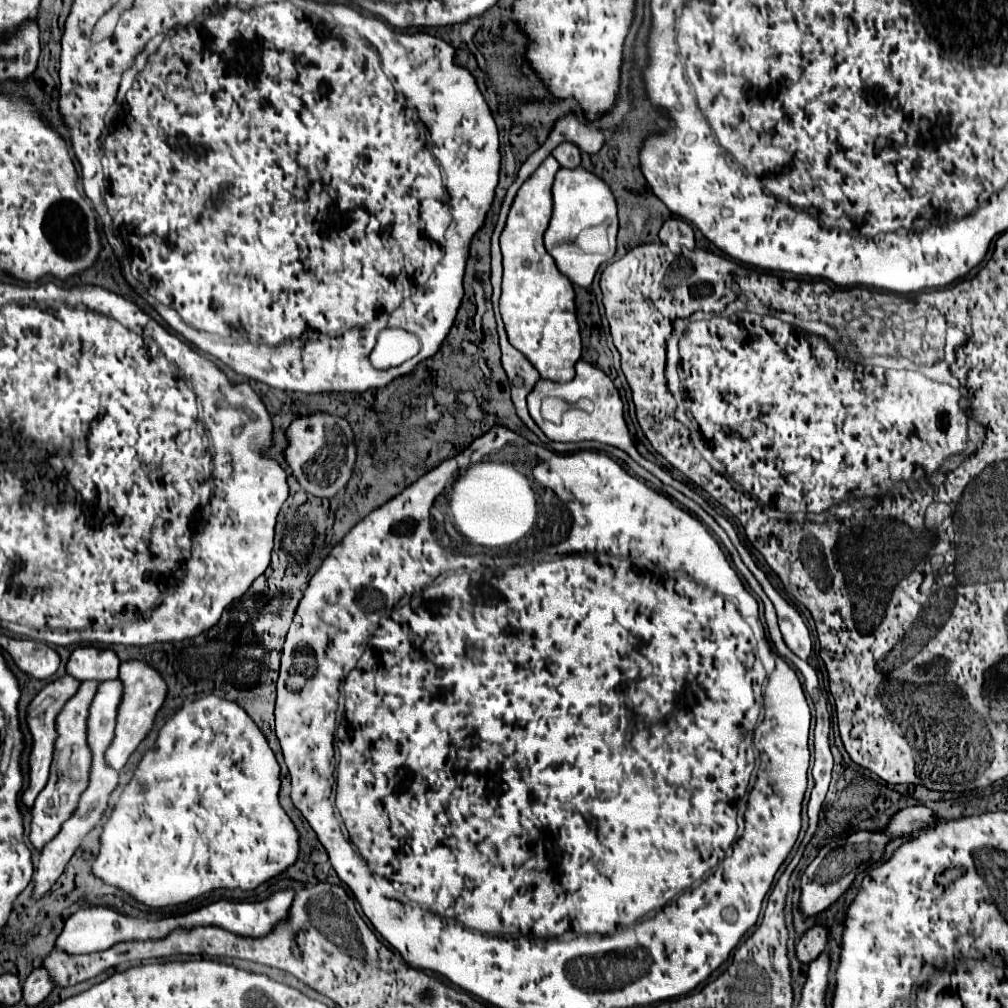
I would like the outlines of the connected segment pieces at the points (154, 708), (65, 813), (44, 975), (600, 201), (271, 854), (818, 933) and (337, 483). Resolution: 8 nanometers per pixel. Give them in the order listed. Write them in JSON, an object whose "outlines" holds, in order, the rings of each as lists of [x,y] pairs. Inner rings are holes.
{"outlines":[[[[139,659],[123,661],[121,669],[119,669],[119,679],[125,685],[125,695],[123,695],[119,715],[117,715],[115,739],[113,739],[113,743],[111,743],[111,747],[107,749],[107,755],[105,755],[107,763],[117,771],[127,763],[129,755],[141,745],[141,741],[153,729],[157,711],[163,707],[165,697],[167,697],[167,683],[163,679],[163,675],[145,661],[139,661]]],[[[81,683],[75,697],[67,701],[63,711],[57,717],[57,743],[51,763],[51,775],[45,785],[45,789],[37,795],[33,805],[33,821],[31,821],[31,843],[33,847],[41,849],[45,843],[49,843],[57,833],[59,827],[65,823],[65,819],[71,817],[71,811],[79,805],[79,795],[87,789],[87,779],[91,771],[91,751],[87,747],[87,715],[91,707],[91,699],[95,697],[95,691],[99,689],[99,683]]],[[[39,967],[35,969],[23,983],[23,1001],[29,1005],[29,1007],[35,1007],[39,1005],[55,987],[55,983],[49,979],[49,971],[45,967]]],[[[577,167],[571,171],[559,169],[555,175],[555,183],[553,183],[553,217],[551,217],[549,229],[545,231],[545,247],[547,247],[549,255],[555,259],[559,271],[565,277],[569,277],[573,285],[591,287],[599,265],[609,261],[615,255],[617,231],[619,231],[617,203],[615,203],[615,197],[611,193],[609,185],[601,177],[595,177],[595,173],[587,171],[585,167]],[[601,223],[607,225],[611,249],[607,255],[589,255],[577,245],[577,235],[583,229],[601,225]]],[[[207,695],[203,699],[197,699],[185,707],[181,707],[159,731],[155,749],[149,749],[141,763],[137,765],[133,779],[129,785],[125,785],[109,821],[105,823],[103,835],[101,835],[101,851],[97,859],[93,861],[93,873],[101,877],[105,883],[119,887],[125,893],[131,893],[139,903],[145,903],[149,907],[167,907],[167,905],[179,905],[185,901],[191,901],[211,889],[255,889],[259,883],[267,881],[269,877],[279,875],[287,867],[291,867],[297,859],[297,839],[299,833],[293,825],[293,821],[287,817],[287,813],[279,805],[279,763],[275,761],[275,755],[271,747],[267,745],[267,739],[259,731],[259,727],[253,723],[253,719],[233,701]]],[[[815,925],[815,927],[807,929],[795,947],[799,961],[811,963],[813,959],[817,959],[819,953],[825,949],[827,941],[829,941],[829,927],[827,925]]],[[[329,413],[297,415],[285,431],[287,447],[283,451],[285,461],[293,469],[299,485],[315,497],[335,497],[349,483],[355,461],[357,461],[357,443],[351,425],[343,417]]]]}

